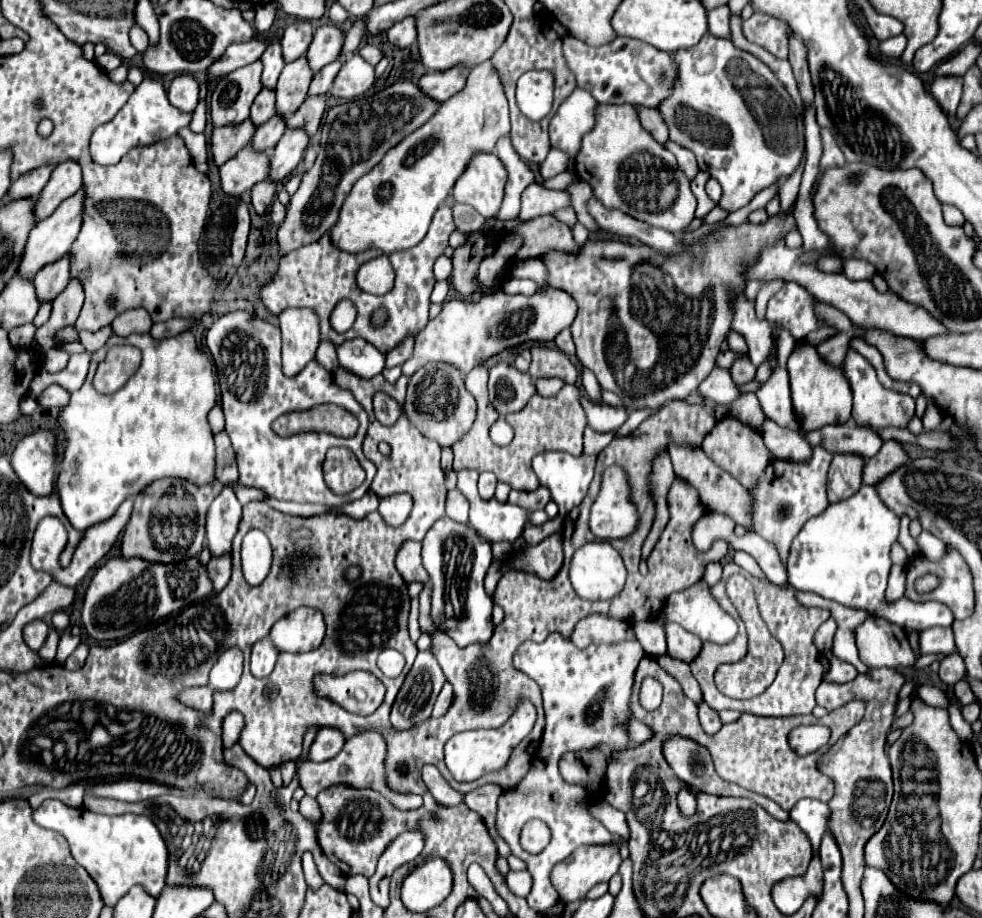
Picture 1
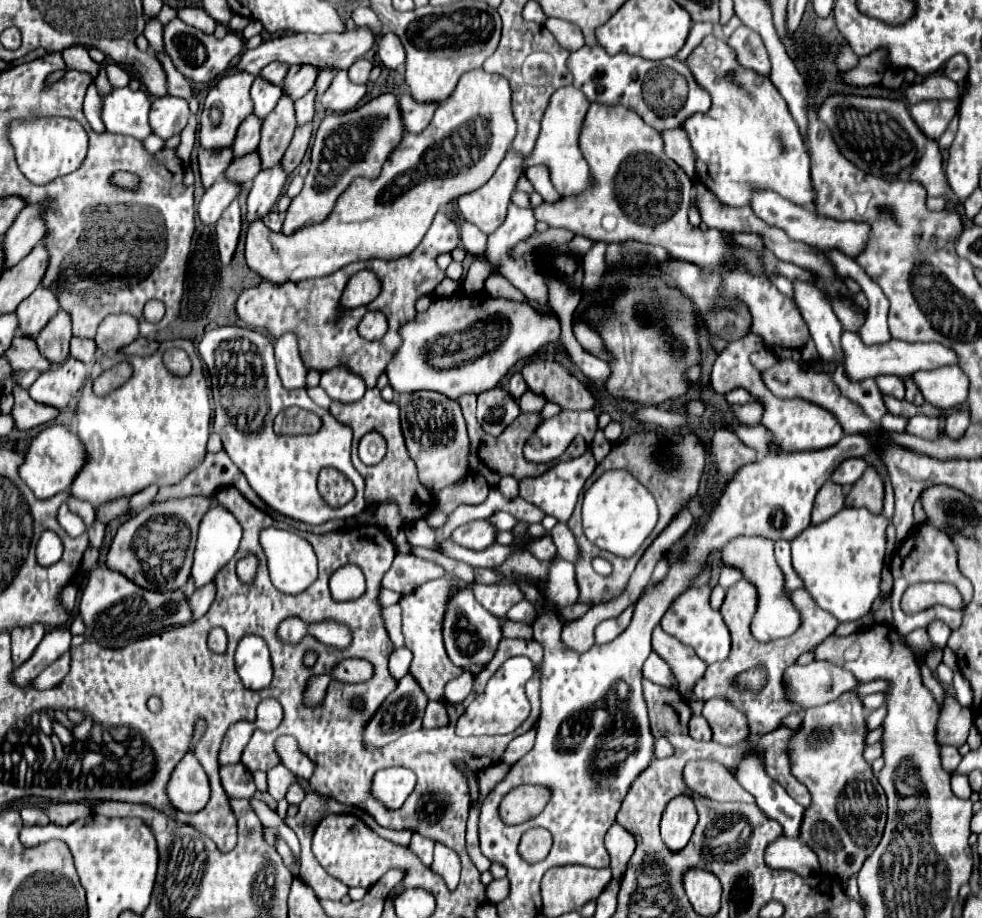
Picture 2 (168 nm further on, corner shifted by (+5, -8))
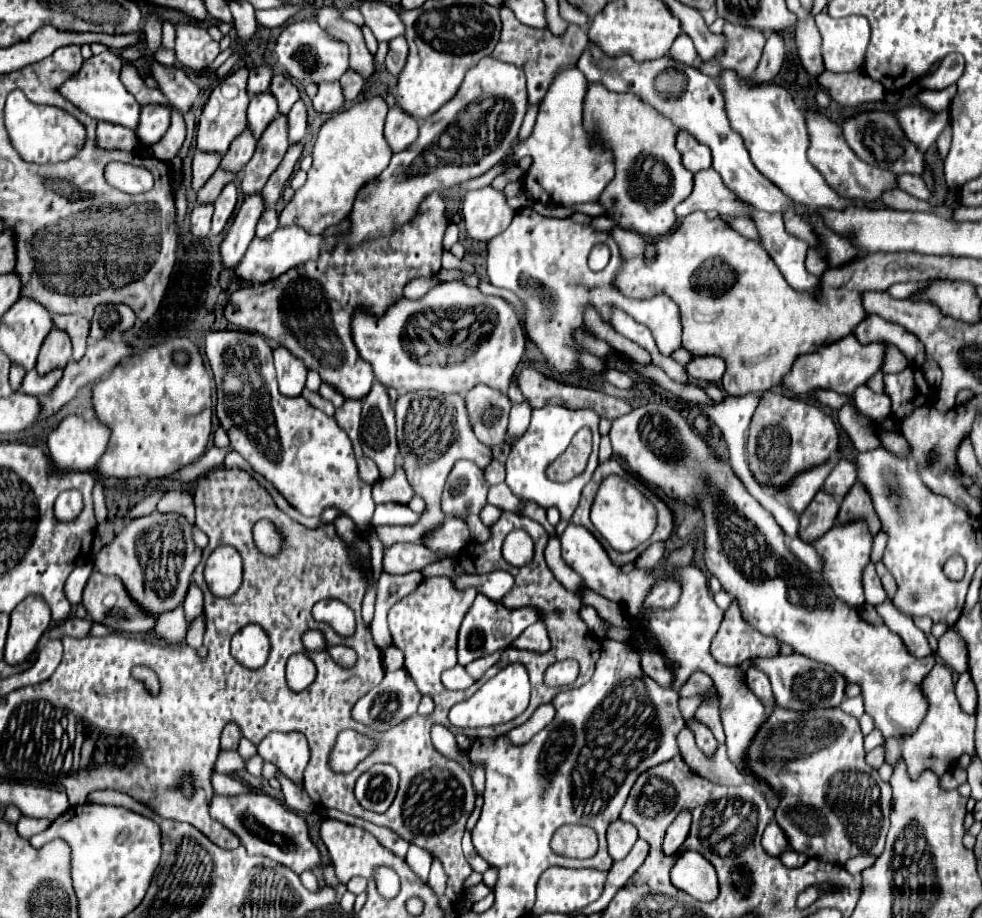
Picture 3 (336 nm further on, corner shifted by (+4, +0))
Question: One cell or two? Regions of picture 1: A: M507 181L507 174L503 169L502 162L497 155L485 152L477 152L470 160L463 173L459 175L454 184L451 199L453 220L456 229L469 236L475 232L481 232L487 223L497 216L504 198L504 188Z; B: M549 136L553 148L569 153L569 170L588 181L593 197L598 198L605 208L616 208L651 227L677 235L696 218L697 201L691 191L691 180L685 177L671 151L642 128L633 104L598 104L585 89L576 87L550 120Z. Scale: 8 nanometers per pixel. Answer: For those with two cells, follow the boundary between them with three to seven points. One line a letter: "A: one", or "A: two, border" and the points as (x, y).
A: two, border (453, 203), (467, 204), (484, 217), (491, 218)
B: two, border (599, 104), (596, 107), (594, 126), (581, 139), (579, 149), (575, 154), (574, 170)

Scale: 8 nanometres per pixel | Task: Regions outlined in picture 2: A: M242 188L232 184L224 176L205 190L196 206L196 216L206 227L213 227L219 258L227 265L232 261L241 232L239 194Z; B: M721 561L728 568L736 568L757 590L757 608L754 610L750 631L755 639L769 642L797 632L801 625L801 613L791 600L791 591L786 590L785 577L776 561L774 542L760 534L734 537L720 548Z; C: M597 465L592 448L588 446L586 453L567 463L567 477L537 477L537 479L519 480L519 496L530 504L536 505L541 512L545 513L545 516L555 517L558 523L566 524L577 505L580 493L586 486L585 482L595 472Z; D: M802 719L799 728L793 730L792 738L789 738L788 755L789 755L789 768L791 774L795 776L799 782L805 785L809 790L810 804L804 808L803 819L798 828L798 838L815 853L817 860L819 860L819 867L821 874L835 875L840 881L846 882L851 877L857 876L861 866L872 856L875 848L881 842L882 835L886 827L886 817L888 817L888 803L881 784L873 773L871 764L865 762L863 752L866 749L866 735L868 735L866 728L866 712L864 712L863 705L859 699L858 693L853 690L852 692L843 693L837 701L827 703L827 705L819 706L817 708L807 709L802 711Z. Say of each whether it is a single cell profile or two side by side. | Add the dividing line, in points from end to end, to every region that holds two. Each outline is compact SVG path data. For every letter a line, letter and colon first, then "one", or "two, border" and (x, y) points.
A: two, border (238, 200), (234, 199), (222, 211), (213, 227)
B: one
C: one
D: one

